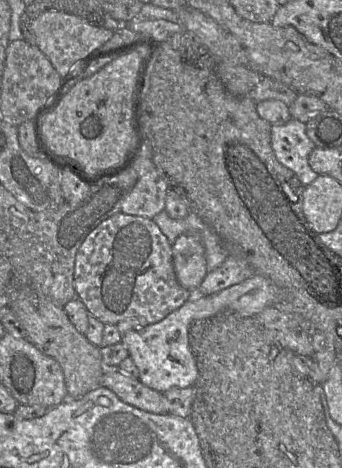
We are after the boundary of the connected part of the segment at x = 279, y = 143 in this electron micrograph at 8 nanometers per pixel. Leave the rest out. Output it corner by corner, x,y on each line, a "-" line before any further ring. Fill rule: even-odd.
290,119
283,125
271,126
271,143
278,162
293,171
304,187
309,186
317,177
308,157
316,148
306,134
305,123

